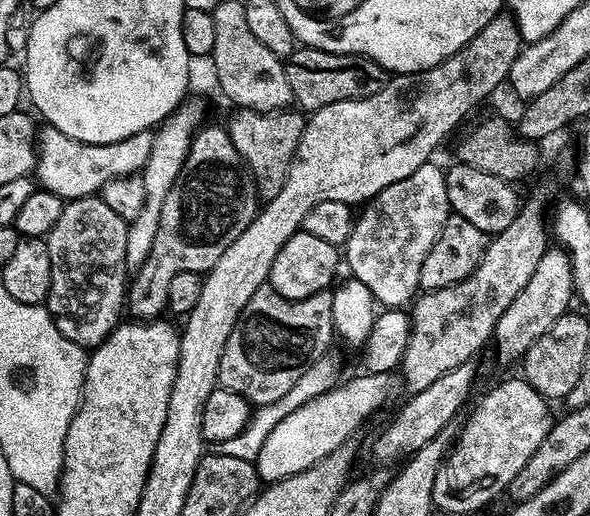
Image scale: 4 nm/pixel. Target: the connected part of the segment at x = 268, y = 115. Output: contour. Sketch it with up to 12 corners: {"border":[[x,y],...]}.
{"border":[[299,109],[225,120],[260,200],[277,197],[303,136]]}

